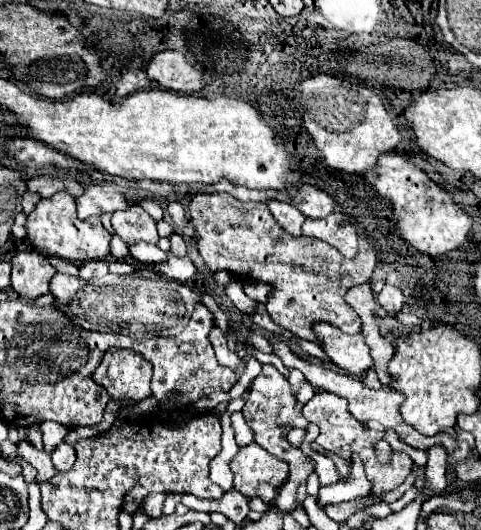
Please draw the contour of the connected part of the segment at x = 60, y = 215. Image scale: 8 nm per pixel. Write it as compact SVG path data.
M57 193L49 199L41 199L33 213L27 217L25 223L27 229L27 239L41 249L47 249L49 255L61 257L65 261L75 261L75 263L85 263L85 261L99 261L109 255L109 243L111 243L111 233L103 227L99 217L89 217L81 221L77 217L77 207L71 195L67 193Z

